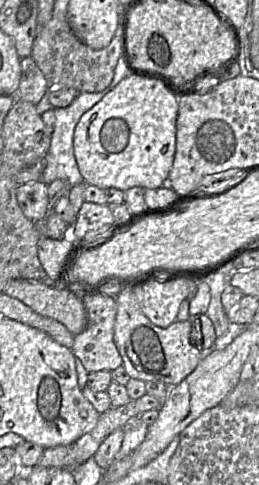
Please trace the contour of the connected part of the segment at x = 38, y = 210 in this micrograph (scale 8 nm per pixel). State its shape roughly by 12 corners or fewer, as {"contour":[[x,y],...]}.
{"contour":[[27,182],[16,189],[24,215],[48,215],[48,185]]}

